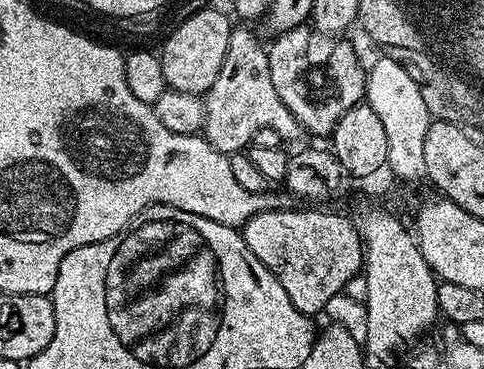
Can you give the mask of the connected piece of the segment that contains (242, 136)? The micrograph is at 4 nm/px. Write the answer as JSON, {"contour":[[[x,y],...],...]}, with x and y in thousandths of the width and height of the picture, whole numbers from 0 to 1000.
{"contour":[[[477,79],[475,127],[463,152],[463,173],[455,173],[455,206],[446,206],[438,238],[426,247],[421,274],[426,312],[415,360],[426,388],[452,407],[457,417],[473,423],[506,409],[523,388],[529,358],[537,358],[537,347],[562,344],[568,358],[579,358],[585,379],[599,379],[620,363],[612,314],[589,290],[587,274],[579,271],[579,257],[570,252],[568,230],[562,228],[552,127],[545,119],[541,125],[539,108],[517,81]]]}

